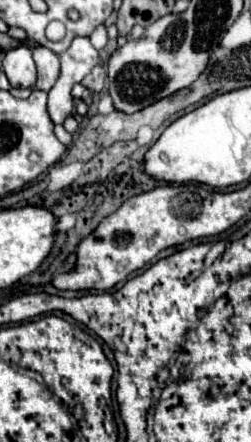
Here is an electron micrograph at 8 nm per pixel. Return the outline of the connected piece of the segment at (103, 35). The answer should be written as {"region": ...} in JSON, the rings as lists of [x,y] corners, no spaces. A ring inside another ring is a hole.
{"region":[[[99,25],[99,27],[89,35],[89,39],[91,39],[91,43],[95,45],[95,49],[101,51],[101,49],[107,45],[107,29],[105,29],[103,25]]]}

